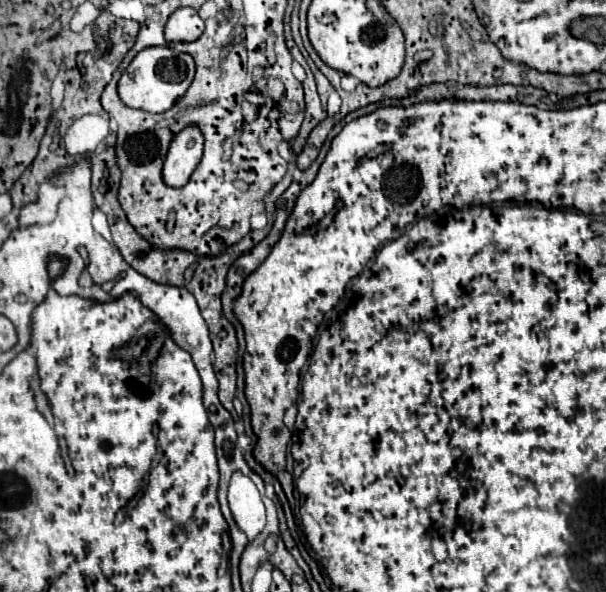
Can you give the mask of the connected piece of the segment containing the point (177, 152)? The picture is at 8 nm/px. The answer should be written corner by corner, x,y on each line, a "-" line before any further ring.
194,125
186,127
182,133
174,137
162,171
162,179
168,187
178,189
188,183
190,175
194,173
196,165
202,159
202,145
204,145
204,137
200,129

